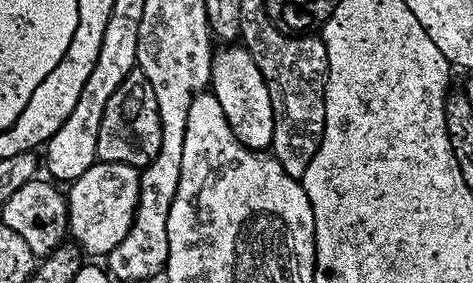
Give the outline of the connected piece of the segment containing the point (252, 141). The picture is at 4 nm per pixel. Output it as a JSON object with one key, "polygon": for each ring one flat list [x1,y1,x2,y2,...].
{"polygon":[[232,43,215,50,210,91,216,96,218,103,222,103,226,123,230,123,234,135,243,145,257,151,267,150,271,146,274,107,270,103,270,91,266,87,266,79,262,79,262,71,258,71,258,63,254,63,250,51,243,44]]}

